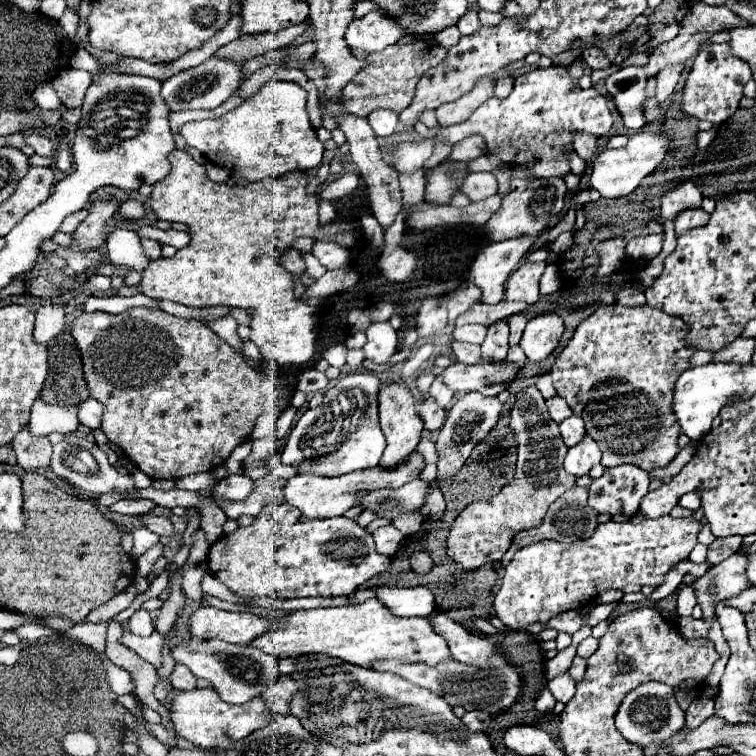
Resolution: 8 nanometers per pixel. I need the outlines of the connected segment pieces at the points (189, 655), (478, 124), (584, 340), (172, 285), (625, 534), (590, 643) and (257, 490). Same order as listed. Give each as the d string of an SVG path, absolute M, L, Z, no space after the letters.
M188 635L176 647L170 649L170 657L176 663L186 665L196 677L208 679L212 687L220 693L220 697L226 703L234 703L234 705L242 705L250 701L252 697L262 695L262 691L268 685L272 685L280 673L276 657L260 653L260 649L250 647L250 645L232 645L220 639L200 641L200 637Z
M546 67L546 69L534 69L524 73L514 81L514 89L506 99L488 99L484 105L480 105L470 119L464 123L452 125L448 129L436 129L434 131L434 141L444 141L444 143L458 143L464 137L478 133L486 139L488 143L488 153L498 155L506 165L528 165L534 169L534 177L564 177L570 171L568 159L564 157L566 149L572 149L572 137L570 131L586 131L592 133L594 137L606 135L612 127L612 115L608 109L608 99L600 95L596 89L582 91L576 83L568 79L568 67Z
M618 303L610 307L598 307L586 321L582 321L568 345L556 357L550 377L558 395L566 399L570 409L578 413L586 423L586 433L602 449L602 465L606 469L616 465L640 465L646 471L668 465L678 447L678 423L670 411L672 389L682 371L686 371L688 359L694 353L684 345L688 327L680 317L664 313L660 307L622 307Z
M174 149L170 153L170 165L172 165L172 171L154 185L154 191L150 195L150 205L152 205L152 211L156 213L156 217L160 220L171 222L184 223L188 227L188 235L190 235L190 243L180 249L174 257L170 259L156 259L156 261L150 261L148 269L144 269L144 275L142 275L142 281L140 281L140 289L144 295L152 297L152 299L170 299L170 301L176 301L176 303L182 303L182 305L188 305L188 307L208 307L208 305L228 305L228 307L242 307L242 309L252 309L252 335L250 339L258 345L258 349L262 351L262 355L266 362L276 363L276 365L306 365L310 363L317 352L317 327L319 324L318 310L312 305L306 305L306 303L296 303L294 301L294 295L292 295L292 275L282 269L280 265L280 255L284 249L288 249L292 245L294 239L298 237L318 237L318 235L324 235L324 233L318 233L318 209L320 209L320 201L316 194L308 194L304 189L308 185L308 177L304 173L288 173L288 175L282 175L282 177L276 177L276 179L264 179L264 181L258 181L258 183L250 183L246 187L240 187L240 185L226 185L226 183L214 183L208 179L206 175L206 167L196 163L186 151L180 151L180 149Z
M664 515L660 519L644 519L638 525L628 521L608 521L600 523L588 539L580 539L570 545L544 539L528 547L522 547L504 571L502 585L494 597L494 613L506 627L520 631L530 623L546 623L560 613L584 607L586 603L592 603L604 589L624 589L626 585L660 587L666 573L676 563L688 559L692 547L696 545L696 535L700 527L702 525L698 521L692 521L690 517L672 519L670 515Z
M588 637L588 639L584 639L584 641L578 645L578 655L584 657L584 659L588 659L596 649L598 649L598 639Z
M274 473L264 475L254 481L254 491L244 501L218 501L228 519L238 519L240 515L258 515L268 503L282 503L282 485L286 481Z

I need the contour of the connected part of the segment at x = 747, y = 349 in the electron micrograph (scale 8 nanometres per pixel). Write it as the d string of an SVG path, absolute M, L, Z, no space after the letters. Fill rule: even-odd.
M736 339L732 341L732 345L726 345L724 349L716 351L712 363L728 363L728 361L744 363L750 361L752 353L754 353L754 339Z

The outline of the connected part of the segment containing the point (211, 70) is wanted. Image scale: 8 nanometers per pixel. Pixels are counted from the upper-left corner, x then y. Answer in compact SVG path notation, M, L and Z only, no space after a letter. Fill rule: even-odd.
M208 59L198 67L186 69L162 83L162 99L170 107L170 111L184 111L184 109L216 109L222 105L238 87L242 79L242 67L234 65L232 61L222 59Z

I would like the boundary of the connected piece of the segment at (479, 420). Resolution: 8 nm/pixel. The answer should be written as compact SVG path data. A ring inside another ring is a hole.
M476 391L466 393L462 399L454 403L454 407L448 411L446 423L436 441L436 451L438 451L438 477L436 479L438 481L448 481L460 471L460 467L470 457L474 445L486 437L486 433L494 427L496 419L500 417L500 413L502 413L502 403L498 397L486 397Z

